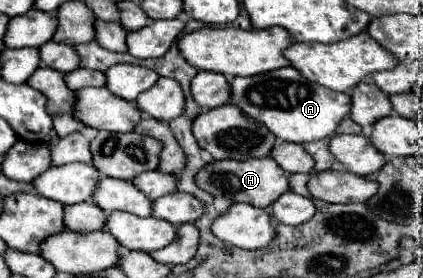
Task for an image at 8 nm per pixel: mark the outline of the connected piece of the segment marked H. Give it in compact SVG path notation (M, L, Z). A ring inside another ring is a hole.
M252 158L252 160L214 160L200 168L196 174L196 184L208 194L224 196L234 202L246 202L258 208L268 208L278 196L288 192L288 178L284 170L272 158Z

